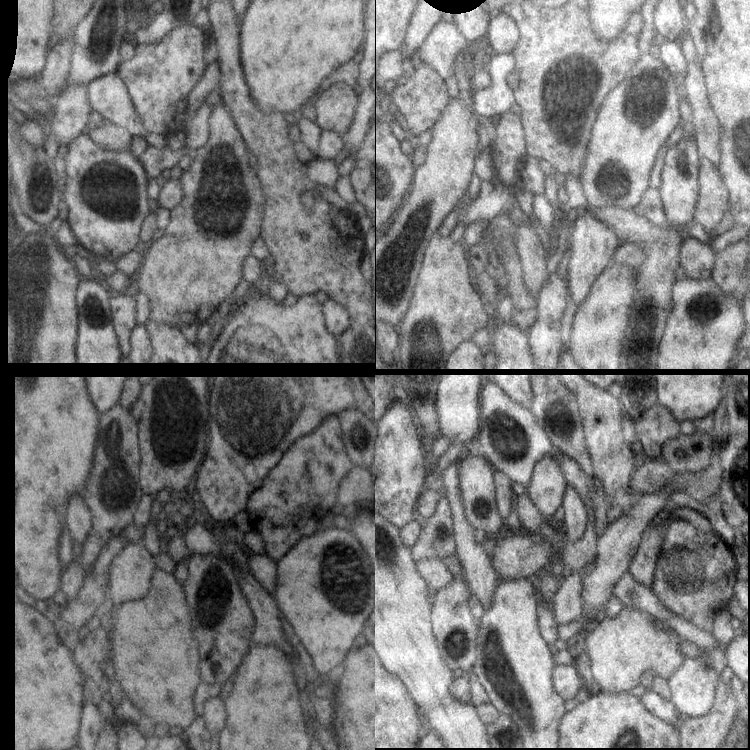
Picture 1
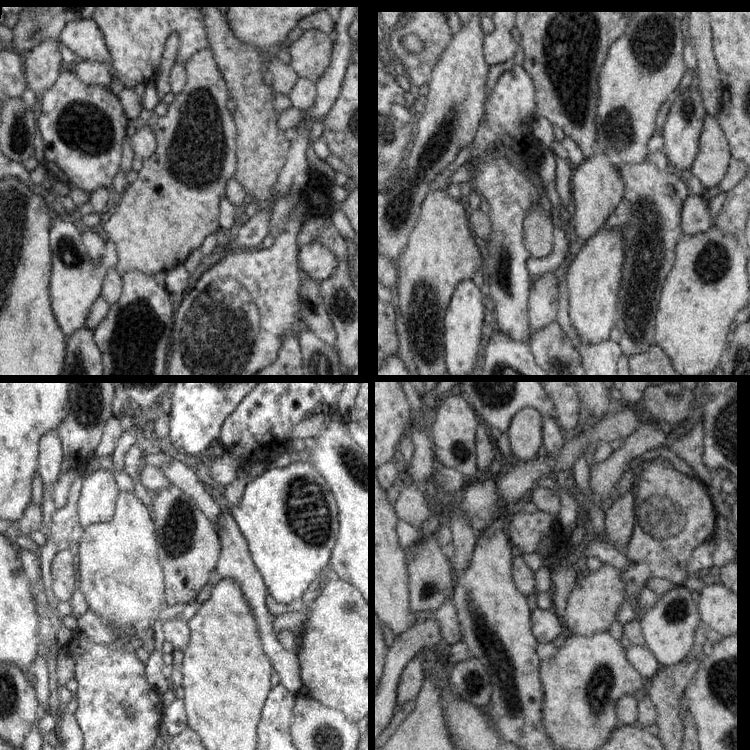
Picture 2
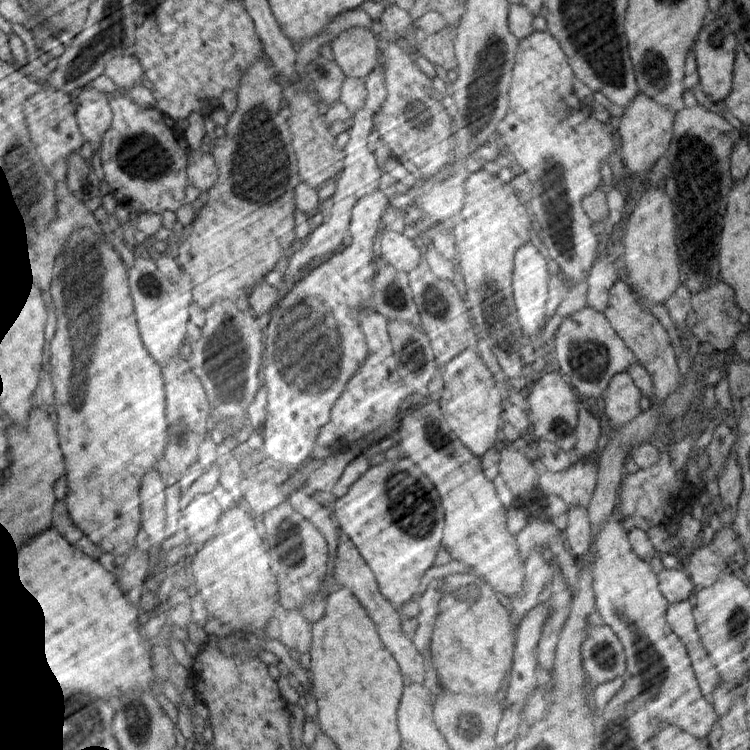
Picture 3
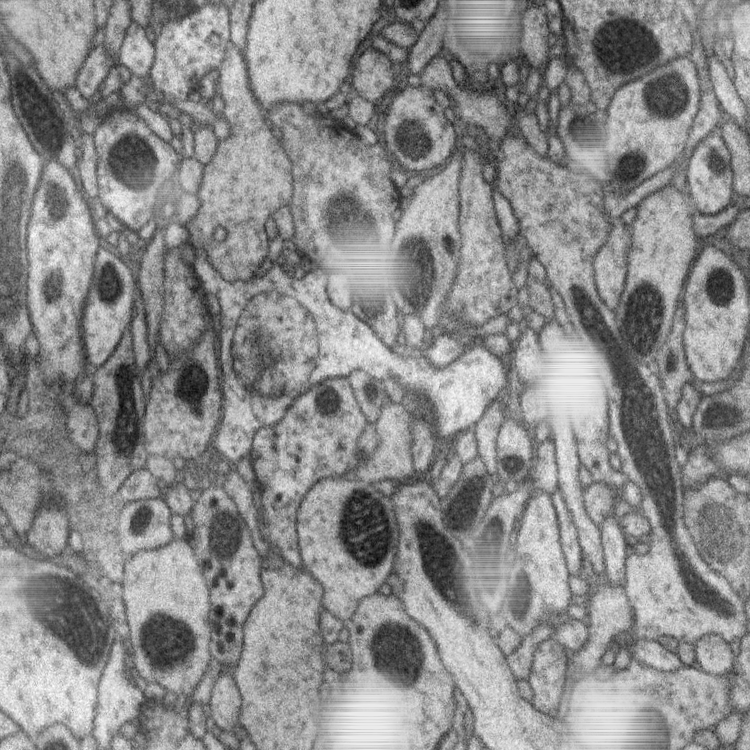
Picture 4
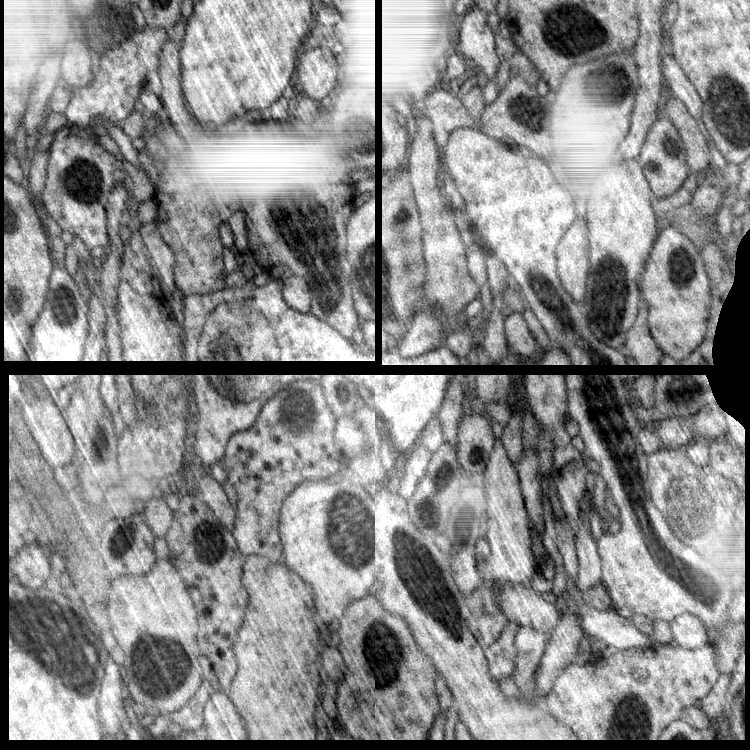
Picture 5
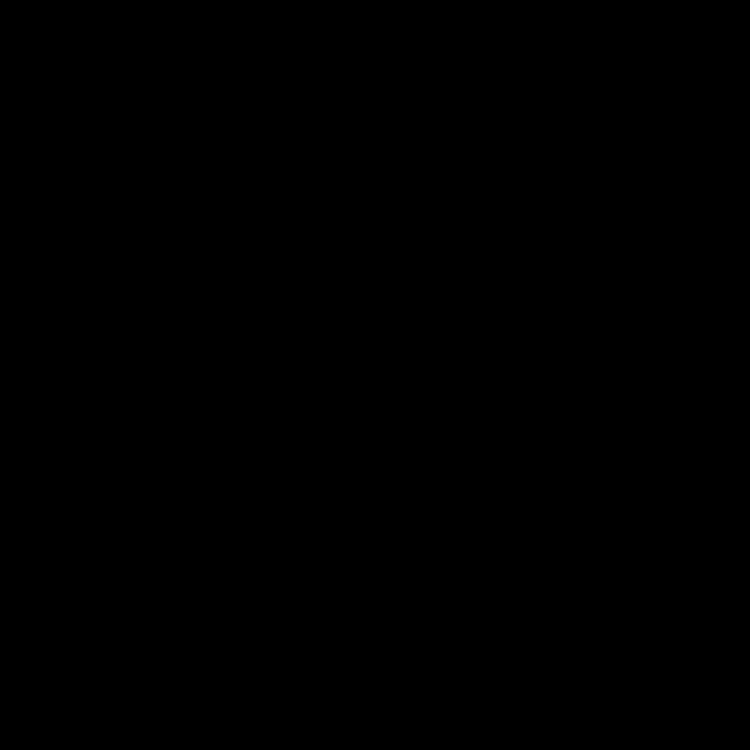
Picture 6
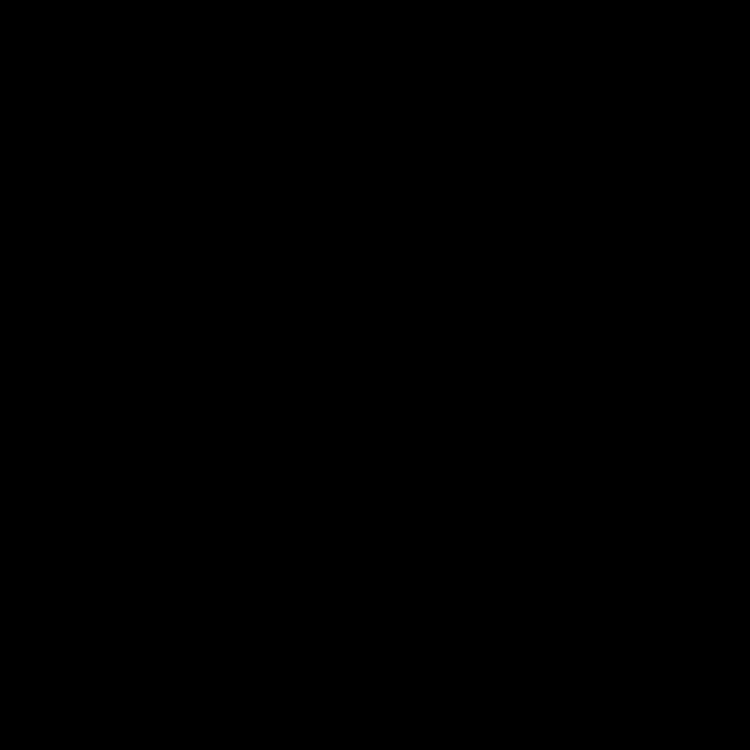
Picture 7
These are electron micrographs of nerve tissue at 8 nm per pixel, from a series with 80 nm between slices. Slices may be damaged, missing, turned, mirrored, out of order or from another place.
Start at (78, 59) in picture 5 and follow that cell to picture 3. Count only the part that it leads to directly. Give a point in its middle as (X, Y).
(127, 72)

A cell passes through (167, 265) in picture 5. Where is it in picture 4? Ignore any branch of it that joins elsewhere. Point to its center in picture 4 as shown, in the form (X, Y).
(279, 336)

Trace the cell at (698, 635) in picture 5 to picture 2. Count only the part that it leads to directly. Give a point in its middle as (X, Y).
(669, 627)

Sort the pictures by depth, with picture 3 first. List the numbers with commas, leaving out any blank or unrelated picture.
3, 2, 1, 4, 5

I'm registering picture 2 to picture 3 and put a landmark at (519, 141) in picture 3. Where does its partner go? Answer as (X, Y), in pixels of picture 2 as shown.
(476, 171)

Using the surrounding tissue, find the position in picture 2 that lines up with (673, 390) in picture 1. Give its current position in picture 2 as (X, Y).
(673, 341)

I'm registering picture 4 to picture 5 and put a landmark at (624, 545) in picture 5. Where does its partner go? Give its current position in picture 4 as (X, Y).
(653, 565)

